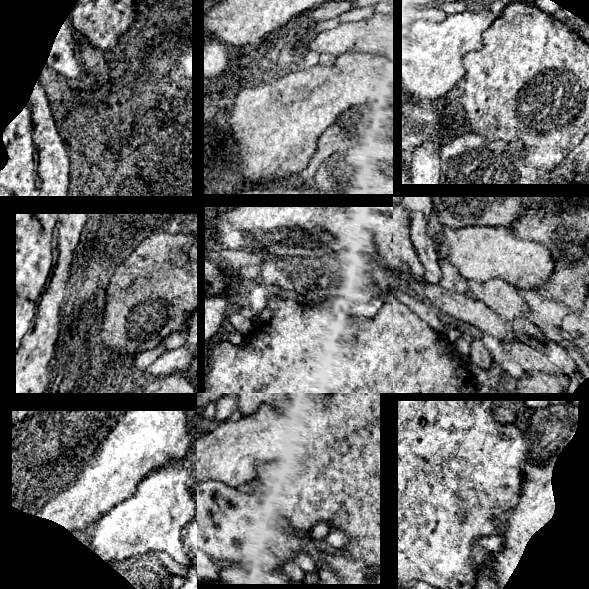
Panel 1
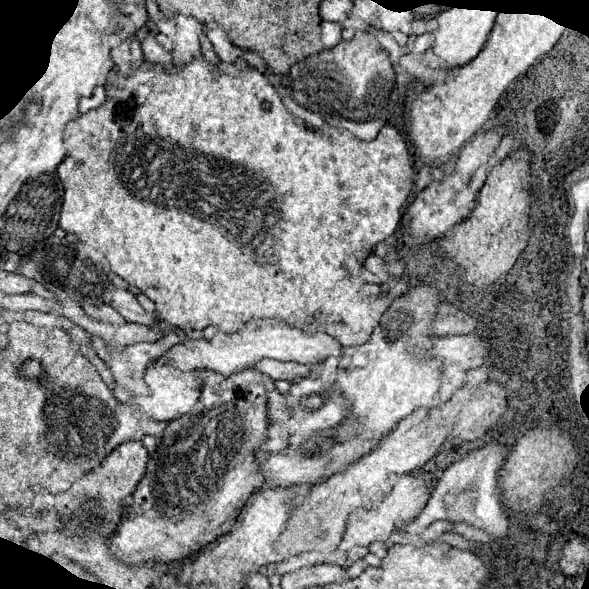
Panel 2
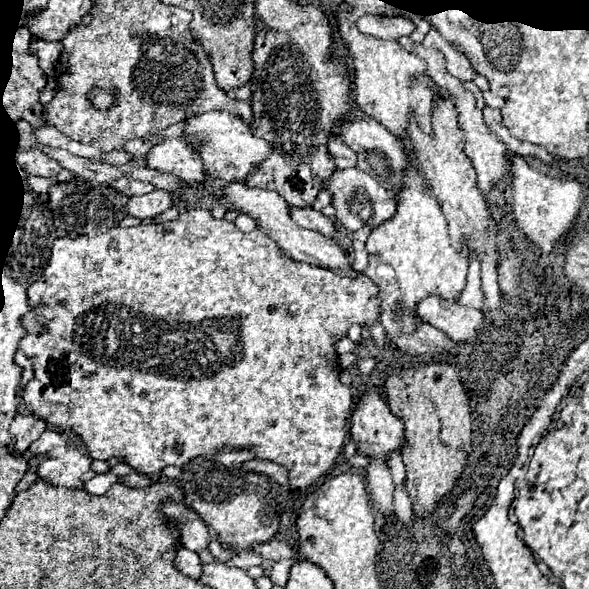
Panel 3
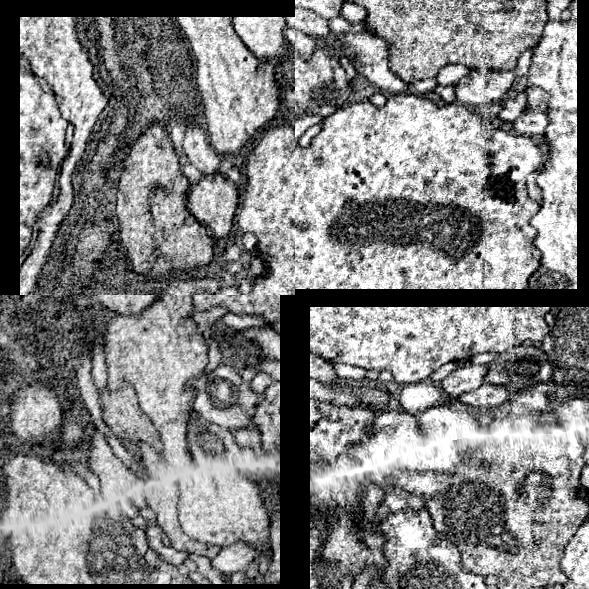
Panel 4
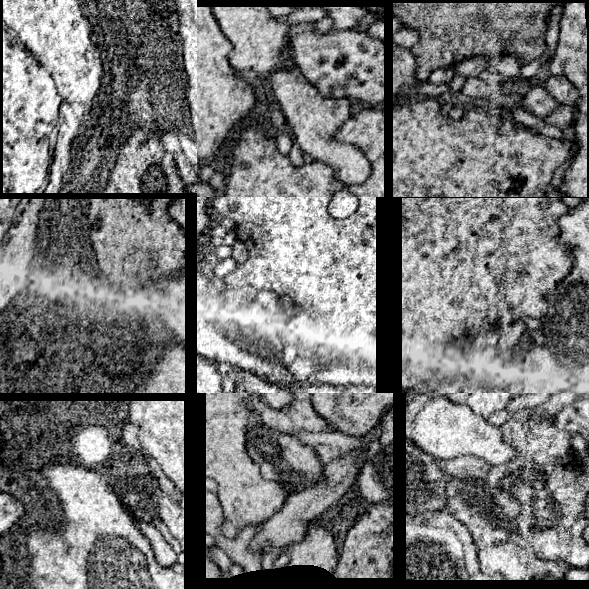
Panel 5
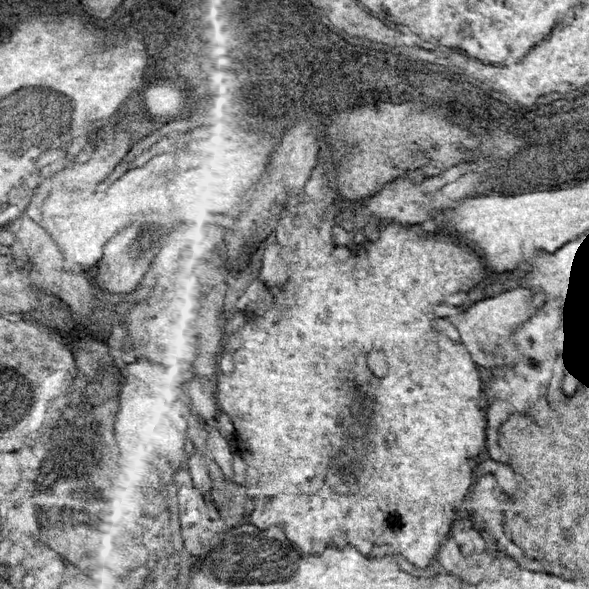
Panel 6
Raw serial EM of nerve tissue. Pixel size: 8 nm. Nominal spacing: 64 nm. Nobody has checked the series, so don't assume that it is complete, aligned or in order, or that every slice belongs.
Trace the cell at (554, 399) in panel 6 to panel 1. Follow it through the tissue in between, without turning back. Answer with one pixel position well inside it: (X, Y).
(232, 575)

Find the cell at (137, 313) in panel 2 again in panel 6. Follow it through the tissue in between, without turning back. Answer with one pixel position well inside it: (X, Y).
(219, 452)

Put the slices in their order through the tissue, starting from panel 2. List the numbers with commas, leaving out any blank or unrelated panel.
2, 3, 4, 6, 5, 1

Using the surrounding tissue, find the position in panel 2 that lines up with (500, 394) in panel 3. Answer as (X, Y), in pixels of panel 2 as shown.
(521, 308)

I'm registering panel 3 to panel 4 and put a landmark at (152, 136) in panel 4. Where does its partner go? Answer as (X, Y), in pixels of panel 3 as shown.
(426, 489)

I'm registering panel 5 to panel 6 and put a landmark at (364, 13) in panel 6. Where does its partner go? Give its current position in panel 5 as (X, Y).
(0, 247)

